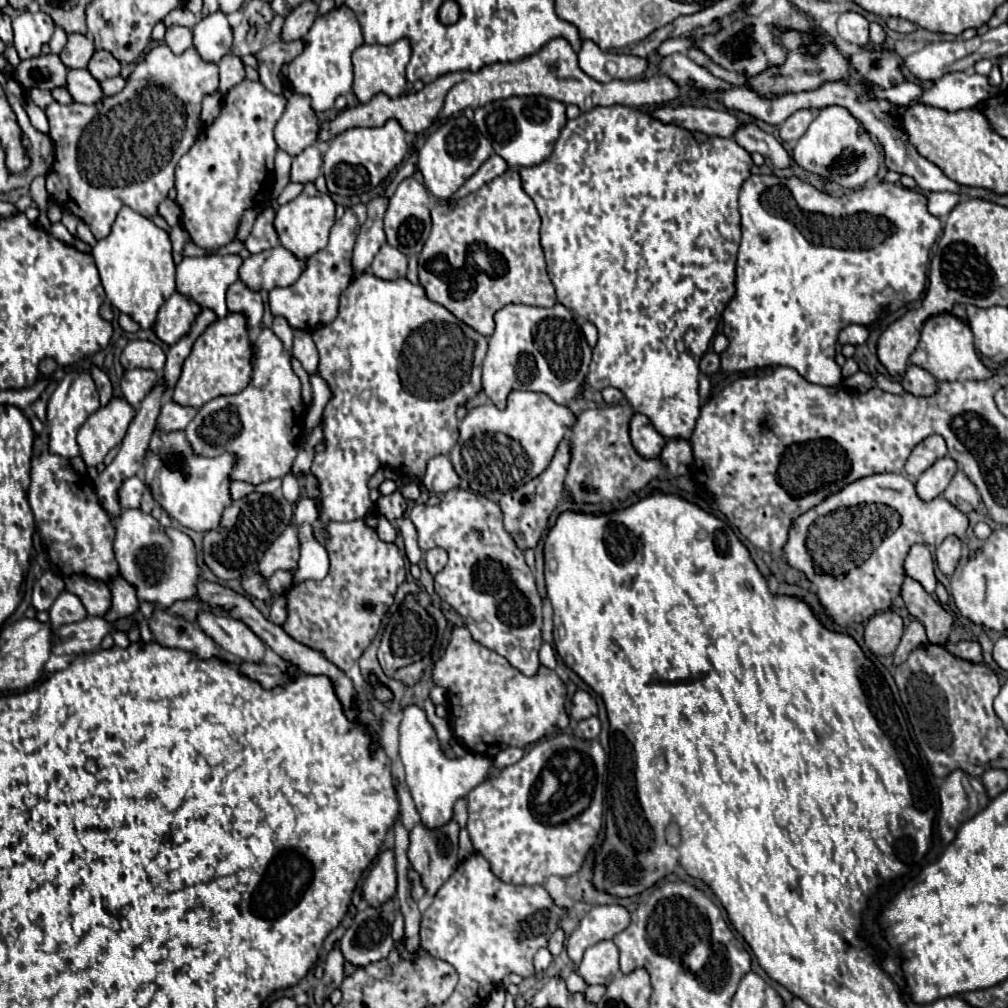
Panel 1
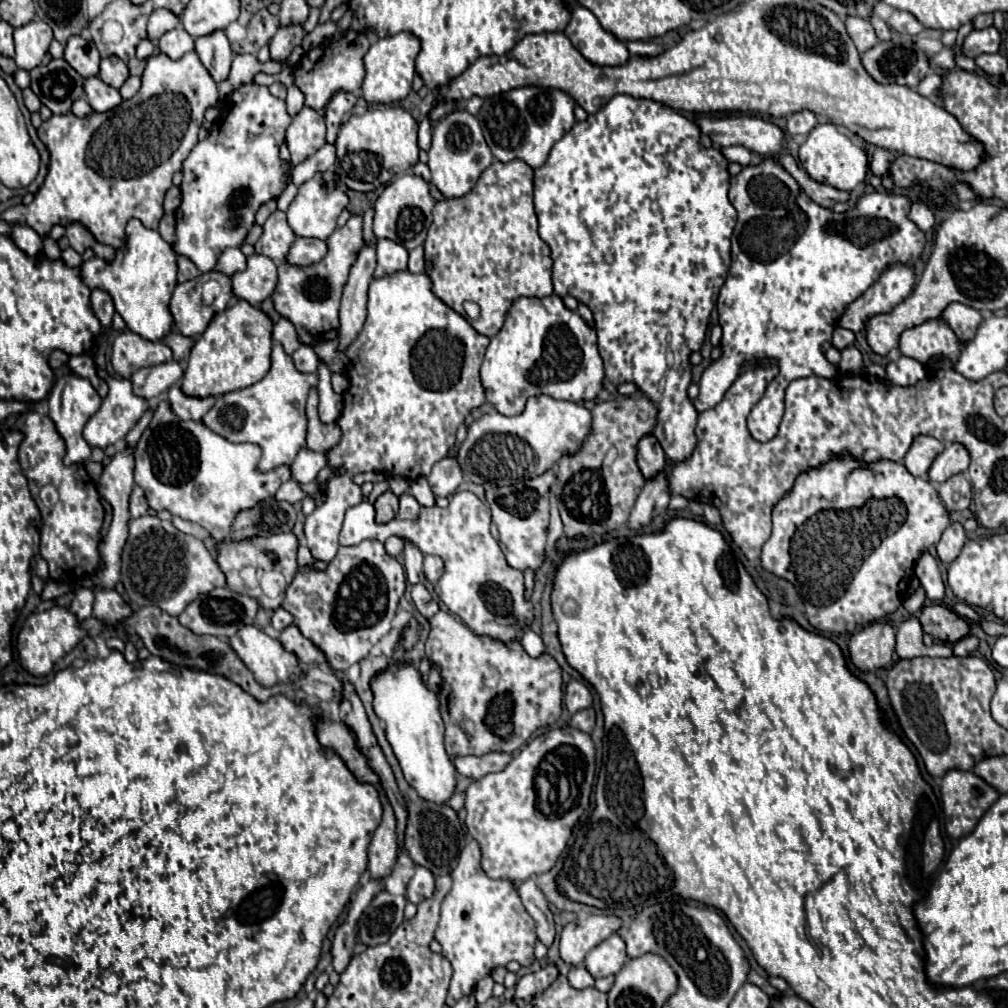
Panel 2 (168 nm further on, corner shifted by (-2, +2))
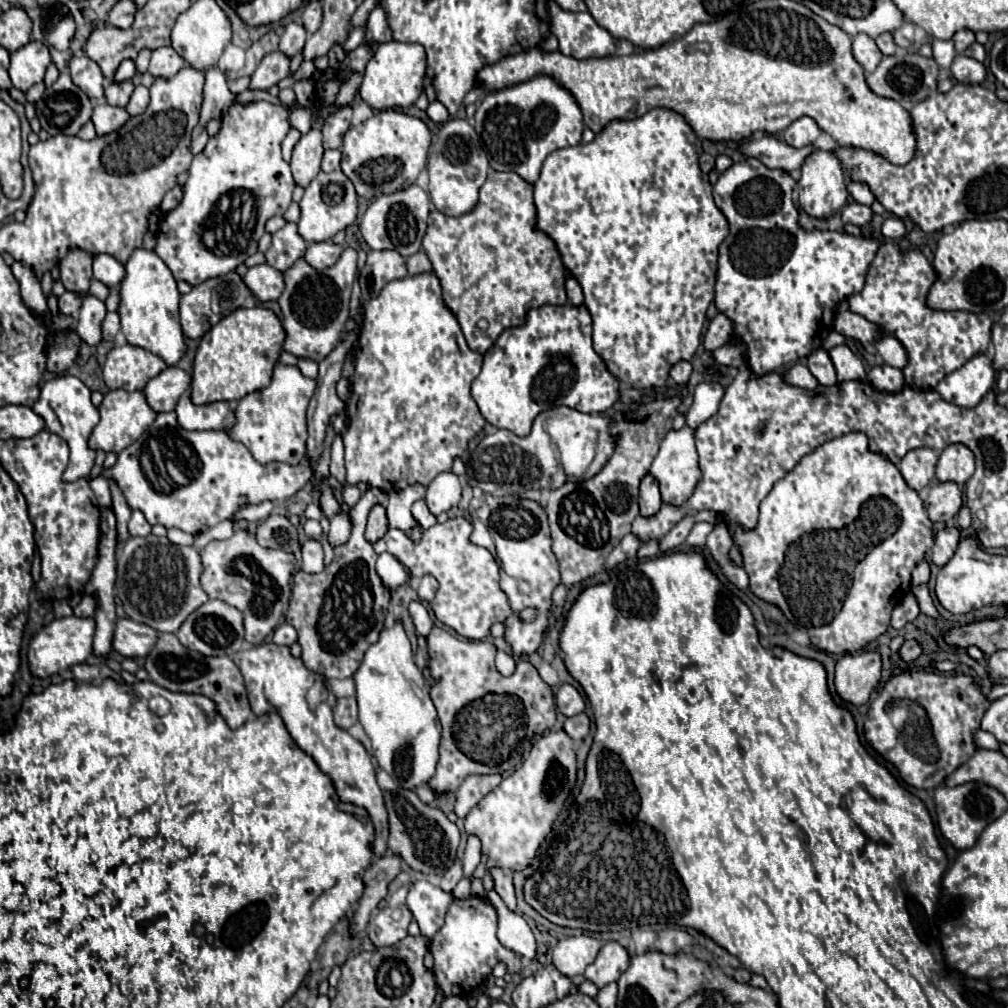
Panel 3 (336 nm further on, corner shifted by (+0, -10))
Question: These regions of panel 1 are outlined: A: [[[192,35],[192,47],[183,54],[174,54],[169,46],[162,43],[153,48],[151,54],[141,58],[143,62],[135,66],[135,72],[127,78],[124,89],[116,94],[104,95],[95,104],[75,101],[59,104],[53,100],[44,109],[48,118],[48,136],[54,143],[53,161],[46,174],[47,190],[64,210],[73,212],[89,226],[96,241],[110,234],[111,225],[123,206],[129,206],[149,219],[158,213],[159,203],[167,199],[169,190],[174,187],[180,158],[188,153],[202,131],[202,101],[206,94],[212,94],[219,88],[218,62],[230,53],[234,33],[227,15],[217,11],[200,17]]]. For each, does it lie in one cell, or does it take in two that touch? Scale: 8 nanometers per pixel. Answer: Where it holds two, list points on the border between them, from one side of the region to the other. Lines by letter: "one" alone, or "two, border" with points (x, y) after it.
A: two, border (192, 47), (204, 59), (217, 64)

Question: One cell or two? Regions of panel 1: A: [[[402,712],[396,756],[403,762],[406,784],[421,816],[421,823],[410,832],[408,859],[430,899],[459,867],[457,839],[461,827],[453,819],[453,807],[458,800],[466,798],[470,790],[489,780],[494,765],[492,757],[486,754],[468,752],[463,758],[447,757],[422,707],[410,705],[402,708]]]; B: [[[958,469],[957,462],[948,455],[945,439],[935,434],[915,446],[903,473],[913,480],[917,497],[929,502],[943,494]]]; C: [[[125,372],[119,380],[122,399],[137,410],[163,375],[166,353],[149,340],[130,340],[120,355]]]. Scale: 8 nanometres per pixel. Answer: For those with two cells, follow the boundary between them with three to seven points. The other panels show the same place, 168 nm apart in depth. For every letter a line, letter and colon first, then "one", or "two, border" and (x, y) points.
A: two, border (452, 819), (433, 829), (429, 829), (421, 823)
B: two, border (947, 455), (937, 459), (913, 480)
C: two, border (125, 371), (137, 367), (147, 368), (153, 369), (160, 376)

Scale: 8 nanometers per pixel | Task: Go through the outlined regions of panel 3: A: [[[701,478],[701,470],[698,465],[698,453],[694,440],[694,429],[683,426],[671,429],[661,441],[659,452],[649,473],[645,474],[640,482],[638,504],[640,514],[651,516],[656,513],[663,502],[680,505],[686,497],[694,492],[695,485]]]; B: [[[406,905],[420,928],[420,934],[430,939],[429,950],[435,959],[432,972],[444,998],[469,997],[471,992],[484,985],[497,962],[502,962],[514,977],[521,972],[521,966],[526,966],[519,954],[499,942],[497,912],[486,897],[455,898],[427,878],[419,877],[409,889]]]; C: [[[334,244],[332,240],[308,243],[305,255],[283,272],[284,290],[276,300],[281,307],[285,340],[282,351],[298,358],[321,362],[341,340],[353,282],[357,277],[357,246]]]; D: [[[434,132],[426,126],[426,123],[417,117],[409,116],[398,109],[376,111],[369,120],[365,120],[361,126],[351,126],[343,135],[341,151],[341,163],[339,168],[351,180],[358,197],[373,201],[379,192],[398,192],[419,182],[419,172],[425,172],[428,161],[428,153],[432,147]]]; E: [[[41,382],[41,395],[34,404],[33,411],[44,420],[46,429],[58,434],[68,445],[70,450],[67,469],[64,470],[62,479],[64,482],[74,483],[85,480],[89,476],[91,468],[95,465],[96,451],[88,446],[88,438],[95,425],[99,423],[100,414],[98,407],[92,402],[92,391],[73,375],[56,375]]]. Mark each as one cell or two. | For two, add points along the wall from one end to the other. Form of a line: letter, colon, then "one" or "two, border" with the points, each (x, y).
A: two, border (650, 472), (658, 484), (660, 498), (663, 501)
B: two, border (454, 897), (450, 901), (440, 927), (429, 938)
C: two, border (345, 246), (337, 259), (331, 265), (322, 269), (313, 268), (302, 258)
D: one
E: one

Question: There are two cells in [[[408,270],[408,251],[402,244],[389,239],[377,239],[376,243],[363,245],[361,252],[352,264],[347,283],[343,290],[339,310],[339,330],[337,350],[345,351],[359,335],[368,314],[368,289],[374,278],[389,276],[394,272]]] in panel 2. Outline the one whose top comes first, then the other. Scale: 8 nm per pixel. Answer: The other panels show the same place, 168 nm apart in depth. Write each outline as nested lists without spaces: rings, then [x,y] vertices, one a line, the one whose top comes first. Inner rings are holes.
[[[377,239],[375,250],[374,278],[408,270],[408,251],[402,244],[396,244],[395,241],[389,239]]]
[[[376,243],[363,245],[352,264],[339,310],[337,350],[345,351],[359,335],[368,314],[368,289],[374,280]]]

